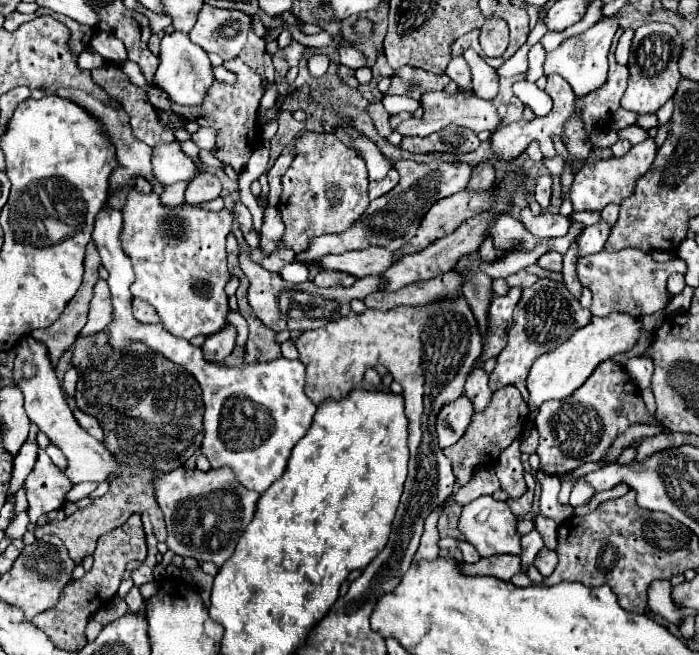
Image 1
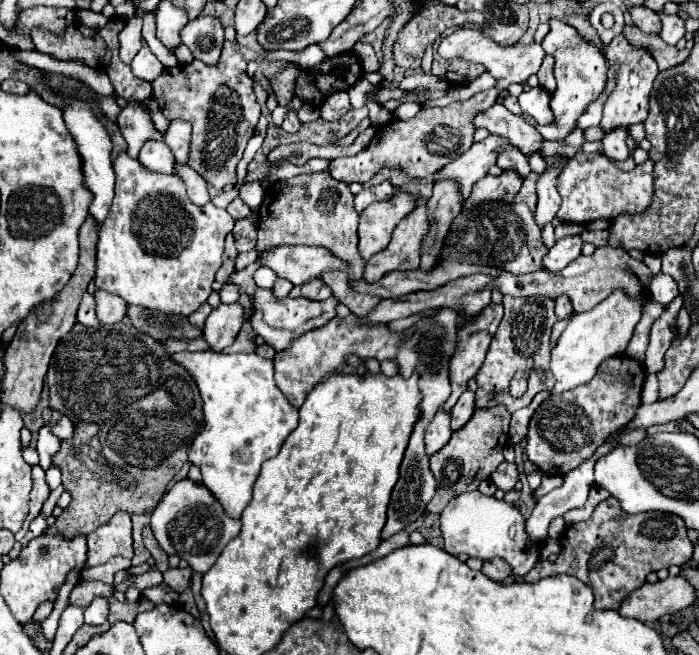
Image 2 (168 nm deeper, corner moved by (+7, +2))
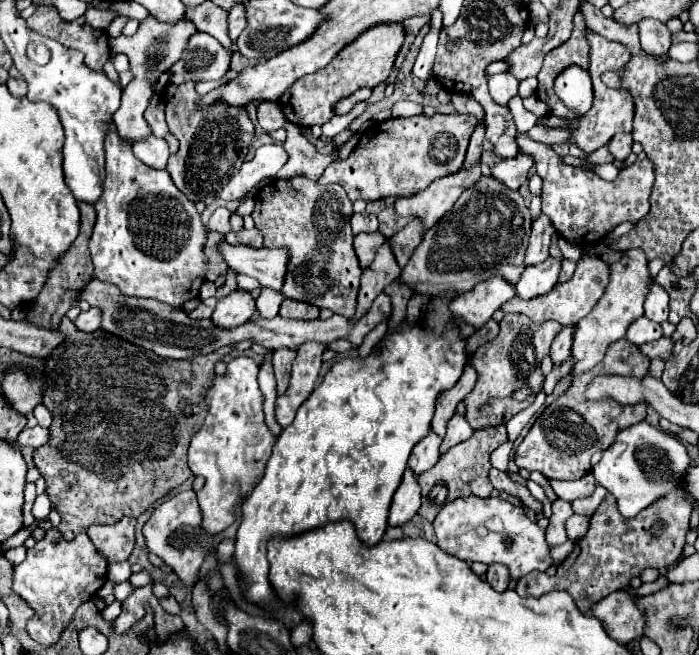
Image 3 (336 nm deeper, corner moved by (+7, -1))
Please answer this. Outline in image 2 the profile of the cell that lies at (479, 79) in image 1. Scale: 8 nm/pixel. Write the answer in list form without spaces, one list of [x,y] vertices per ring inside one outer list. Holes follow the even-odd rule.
[[[496,89],[482,91],[464,103],[456,103],[454,107],[424,109],[408,121],[390,121],[388,125],[376,131],[374,139],[364,151],[356,153],[354,157],[334,159],[330,173],[334,179],[344,183],[354,183],[354,181],[366,183],[380,169],[380,165],[386,165],[386,167],[400,167],[412,177],[428,177],[434,171],[440,171],[452,159],[460,157],[464,151],[468,151],[468,147],[472,147],[474,143],[472,115],[494,105],[498,93],[500,91]]]

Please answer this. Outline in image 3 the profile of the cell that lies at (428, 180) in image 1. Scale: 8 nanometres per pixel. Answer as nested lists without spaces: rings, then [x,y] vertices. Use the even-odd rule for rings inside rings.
[[[372,232],[372,234],[358,234],[354,238],[354,250],[360,262],[360,268],[368,268],[374,260],[376,250],[384,244],[384,236],[380,232]]]

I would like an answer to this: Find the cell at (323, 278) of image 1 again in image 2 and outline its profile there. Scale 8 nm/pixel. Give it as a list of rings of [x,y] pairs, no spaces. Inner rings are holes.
[[[310,279],[308,283],[296,285],[290,291],[290,297],[308,297],[308,299],[328,299],[332,295],[332,291],[328,291],[328,285],[322,279]]]

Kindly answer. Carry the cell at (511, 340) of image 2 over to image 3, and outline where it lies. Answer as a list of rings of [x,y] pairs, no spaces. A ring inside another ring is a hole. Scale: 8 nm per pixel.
[[[508,314],[500,322],[500,334],[492,342],[476,348],[470,362],[478,372],[478,380],[474,390],[464,400],[466,406],[464,418],[468,420],[472,430],[506,424],[514,414],[518,414],[520,410],[528,408],[534,402],[534,398],[526,398],[524,402],[514,402],[512,394],[524,386],[530,386],[534,394],[542,388],[544,376],[540,372],[540,362],[550,352],[550,344],[560,330],[562,326],[554,320],[536,324],[526,314]],[[496,400],[508,400],[508,402],[496,402]]]

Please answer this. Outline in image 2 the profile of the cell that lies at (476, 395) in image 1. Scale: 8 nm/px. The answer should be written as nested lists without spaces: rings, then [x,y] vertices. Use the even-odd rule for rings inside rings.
[[[466,389],[458,403],[452,407],[452,429],[460,429],[462,425],[466,425],[474,413],[474,405],[476,405],[476,393]]]

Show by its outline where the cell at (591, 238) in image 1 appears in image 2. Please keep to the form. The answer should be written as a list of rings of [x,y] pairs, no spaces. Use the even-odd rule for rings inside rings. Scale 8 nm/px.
[[[572,235],[572,237],[564,237],[560,241],[556,241],[556,245],[548,251],[548,255],[544,257],[544,267],[548,271],[560,271],[564,269],[568,263],[572,263],[580,251],[582,251],[582,237],[580,235]]]

